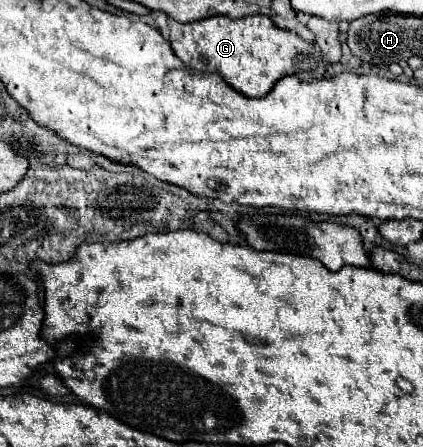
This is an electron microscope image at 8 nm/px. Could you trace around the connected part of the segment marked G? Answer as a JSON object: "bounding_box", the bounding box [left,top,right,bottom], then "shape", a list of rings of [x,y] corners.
{"bounding_box":[168,16,326,98],"shape":[[[210,16],[190,24],[180,24],[170,18],[168,24],[170,46],[188,68],[198,72],[218,72],[234,90],[244,96],[262,98],[284,76],[300,74],[302,82],[312,82],[324,78],[326,74],[326,64],[314,44],[302,40],[294,32],[280,30],[270,18],[264,16],[246,16],[240,20],[232,20],[228,16]]]}

